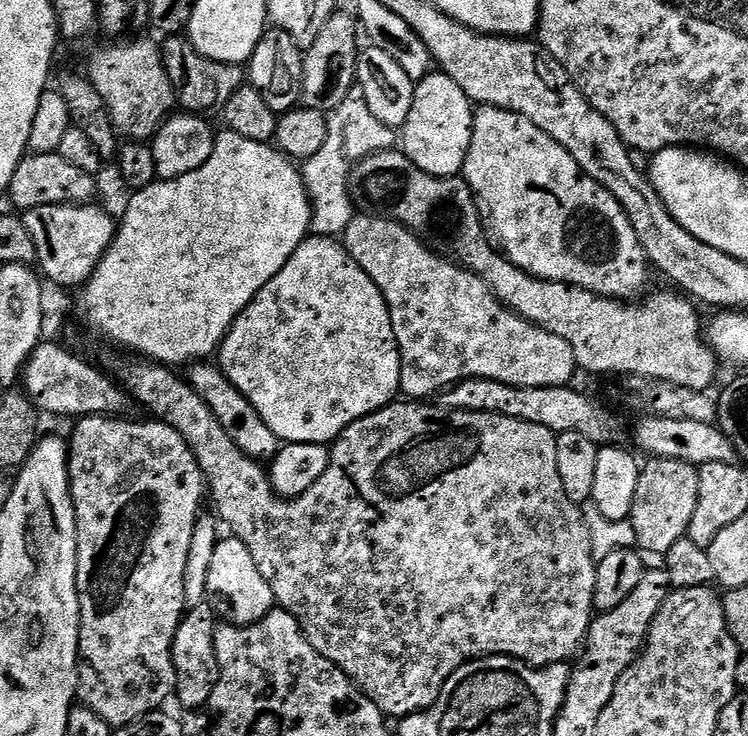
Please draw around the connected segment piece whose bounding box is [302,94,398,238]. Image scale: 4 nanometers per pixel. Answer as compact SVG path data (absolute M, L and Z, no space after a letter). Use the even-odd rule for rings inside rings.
M360 94L347 96L333 112L327 113L327 117L326 146L322 146L322 150L318 150L314 158L303 161L302 175L308 199L312 201L311 231L318 236L340 238L354 215L348 187L352 165L375 152L395 149L398 144L398 132L397 129L378 122L378 118L370 114L370 106Z

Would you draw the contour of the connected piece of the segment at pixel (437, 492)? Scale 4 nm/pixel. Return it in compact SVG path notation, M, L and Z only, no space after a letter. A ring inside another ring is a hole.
M128 359L132 360L126 361L120 368L119 383L137 405L145 404L155 419L163 420L182 434L194 458L198 458L198 466L210 493L210 504L216 507L215 515L223 521L227 531L229 528L232 531L229 533L241 540L246 550L250 550L262 578L266 578L270 590L274 590L276 604L299 622L310 646L343 670L353 684L380 707L385 717L403 718L434 706L450 674L469 660L478 660L481 656L512 656L534 668L549 668L551 664L571 661L581 651L588 627L594 619L597 563L591 556L591 534L584 521L581 505L570 502L570 498L566 498L566 490L562 490L562 478L558 475L557 433L546 430L546 426L534 426L534 422L522 422L518 418L498 414L455 412L443 406L435 408L432 402L393 402L351 424L340 439L331 445L332 461L326 474L322 474L322 478L318 478L318 482L314 482L306 494L286 500L277 496L272 489L265 465L261 461L251 460L242 454L242 450L238 450L238 446L234 446L234 438L222 430L222 422L214 418L210 406L198 398L187 379L180 377L179 380L171 367L157 364L155 360Z

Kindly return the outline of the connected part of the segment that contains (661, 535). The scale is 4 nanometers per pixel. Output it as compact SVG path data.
M652 458L640 469L638 490L634 490L634 506L630 517L634 534L635 547L641 553L653 552L656 558L674 546L674 542L685 539L690 530L690 521L698 507L699 467L681 460L670 458Z

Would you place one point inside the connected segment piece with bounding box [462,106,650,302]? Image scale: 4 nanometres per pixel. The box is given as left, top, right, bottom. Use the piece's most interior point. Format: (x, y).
(555, 222)

